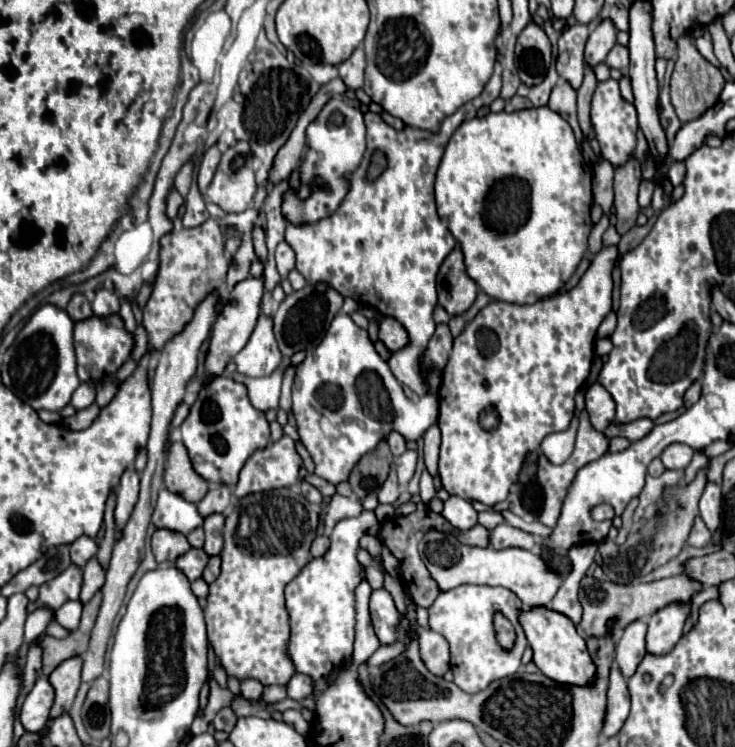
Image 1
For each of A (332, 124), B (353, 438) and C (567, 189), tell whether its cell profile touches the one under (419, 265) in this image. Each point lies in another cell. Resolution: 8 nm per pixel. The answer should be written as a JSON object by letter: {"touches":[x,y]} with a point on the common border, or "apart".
{"A":{"touches":[346,179]},"B":{"touches":[395,376]},"C":{"touches":[435,179]}}

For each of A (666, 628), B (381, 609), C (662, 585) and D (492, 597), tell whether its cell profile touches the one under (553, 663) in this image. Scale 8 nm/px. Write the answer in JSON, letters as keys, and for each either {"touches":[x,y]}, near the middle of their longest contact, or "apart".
{"A":"apart","B":"apart","C":{"touches":[581,632]},"D":{"touches":[522,627]}}

